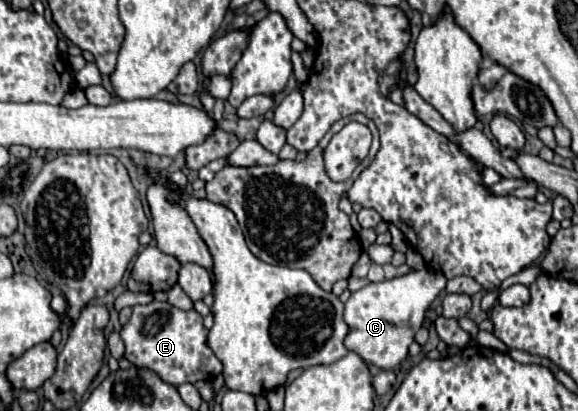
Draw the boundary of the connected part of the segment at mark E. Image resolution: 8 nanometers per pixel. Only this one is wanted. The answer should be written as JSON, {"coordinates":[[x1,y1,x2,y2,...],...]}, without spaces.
{"coordinates":[[152,301,148,305,134,305,128,325,120,331,126,345,126,359,134,367,154,371,162,381,178,387,182,383,194,383,200,379,212,381,220,371,222,363,208,347,208,329,202,325,202,317,190,309,182,311,170,303]]}

